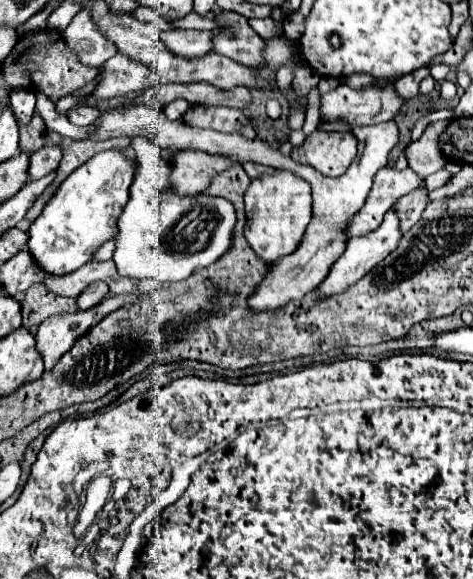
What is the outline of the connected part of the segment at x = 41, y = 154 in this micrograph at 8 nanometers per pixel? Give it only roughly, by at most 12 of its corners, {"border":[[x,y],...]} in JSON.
{"border":[[42,147],[30,155],[30,179],[56,171],[60,147]]}

